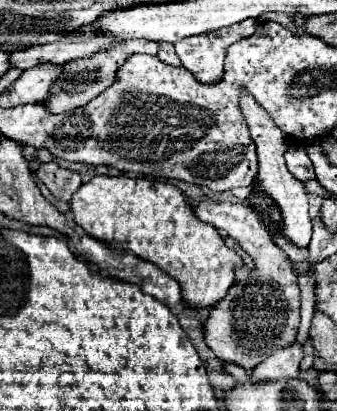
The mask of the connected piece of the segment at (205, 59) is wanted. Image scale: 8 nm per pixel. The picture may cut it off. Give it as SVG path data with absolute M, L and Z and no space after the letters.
M245 19L241 23L229 25L227 31L209 31L195 37L187 37L175 43L175 51L181 59L181 65L201 81L215 83L223 75L225 51L231 43L253 35L257 29L257 19Z

